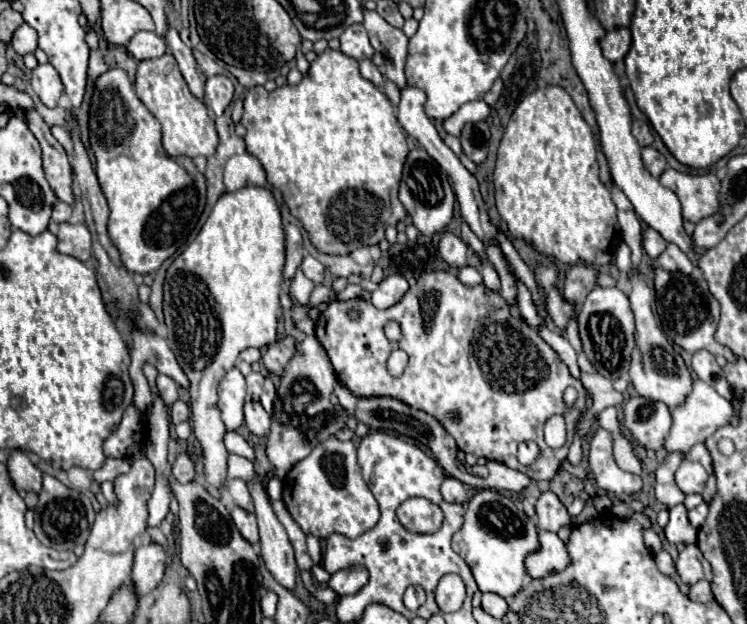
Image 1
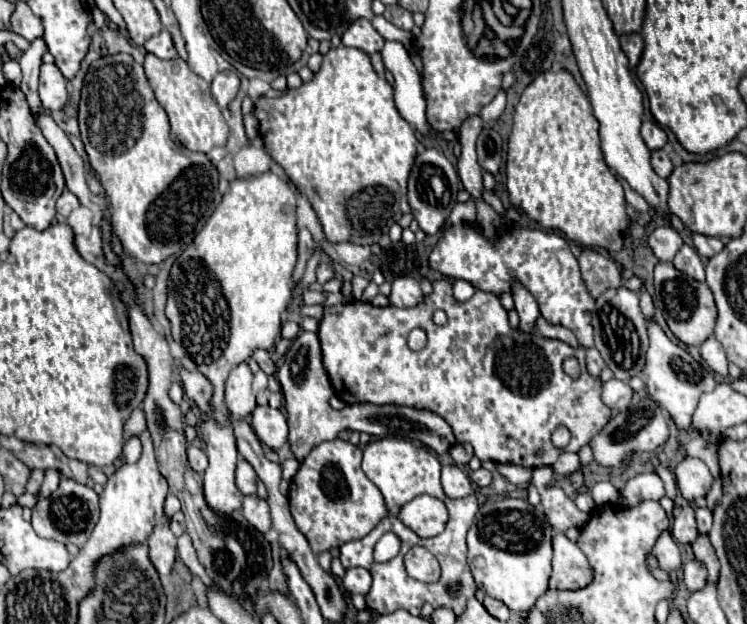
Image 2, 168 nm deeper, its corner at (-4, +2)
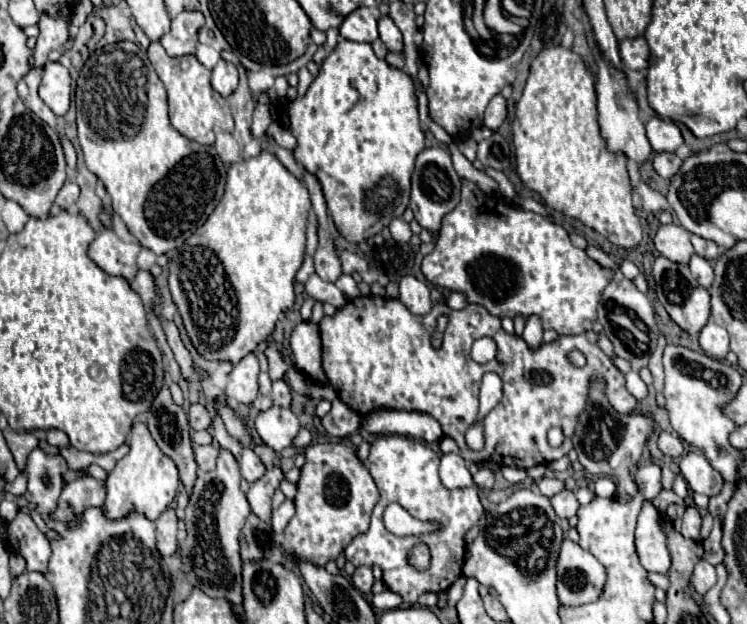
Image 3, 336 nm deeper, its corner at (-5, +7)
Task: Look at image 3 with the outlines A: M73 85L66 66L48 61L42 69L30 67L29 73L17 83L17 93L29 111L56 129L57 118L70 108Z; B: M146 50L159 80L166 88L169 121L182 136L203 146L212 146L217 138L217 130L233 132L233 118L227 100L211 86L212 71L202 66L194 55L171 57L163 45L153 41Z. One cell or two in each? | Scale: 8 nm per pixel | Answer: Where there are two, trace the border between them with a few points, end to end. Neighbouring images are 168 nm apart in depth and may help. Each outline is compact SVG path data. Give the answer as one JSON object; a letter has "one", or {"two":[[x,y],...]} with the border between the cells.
{"A":{"two":[[42,69],[37,89],[38,95],[58,116]]},"B":"one"}

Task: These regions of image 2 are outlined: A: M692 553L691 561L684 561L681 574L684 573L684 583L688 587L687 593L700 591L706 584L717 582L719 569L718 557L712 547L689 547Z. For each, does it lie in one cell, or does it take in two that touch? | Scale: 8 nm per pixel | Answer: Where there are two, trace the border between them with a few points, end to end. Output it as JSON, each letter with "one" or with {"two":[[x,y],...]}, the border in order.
{"A":{"two":[[692,557],[694,556],[703,564],[707,571],[708,581]]}}

